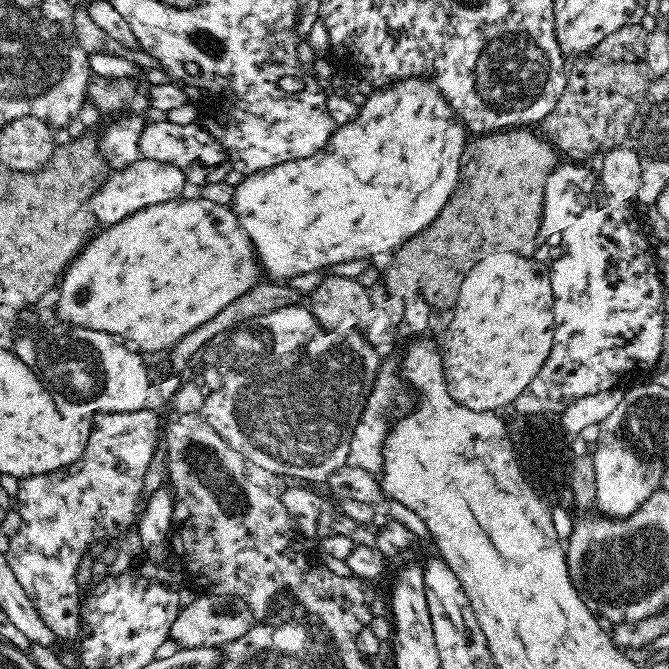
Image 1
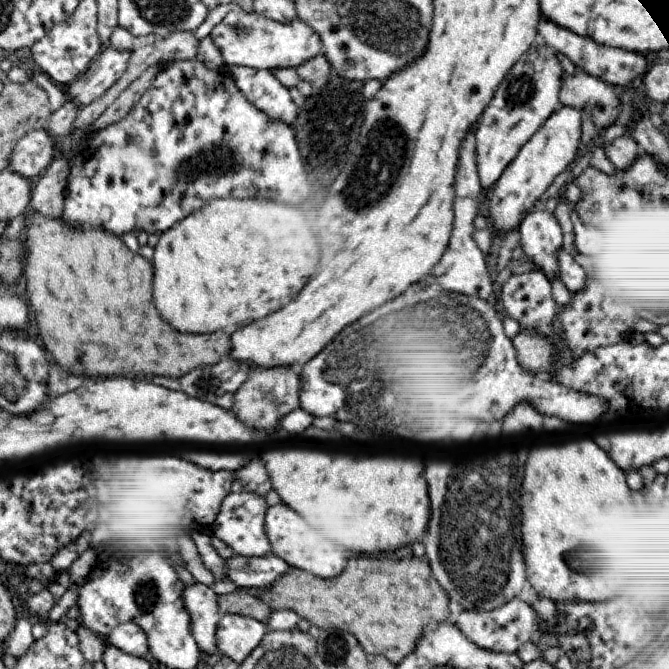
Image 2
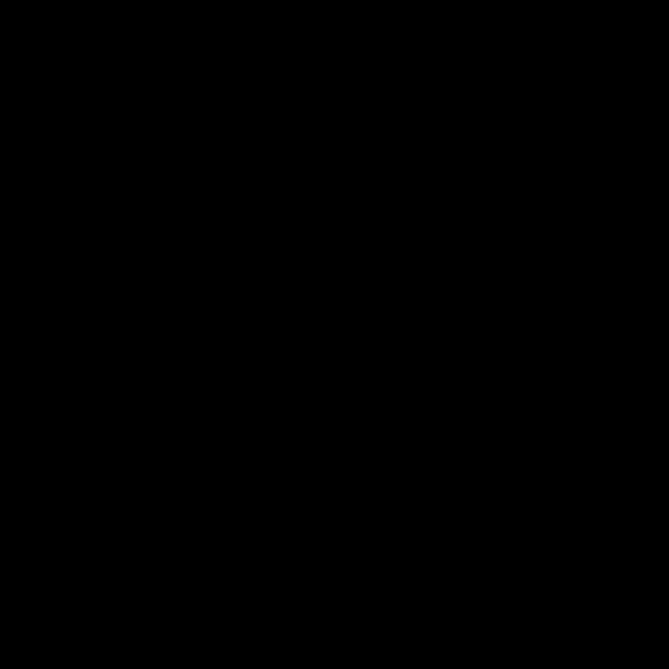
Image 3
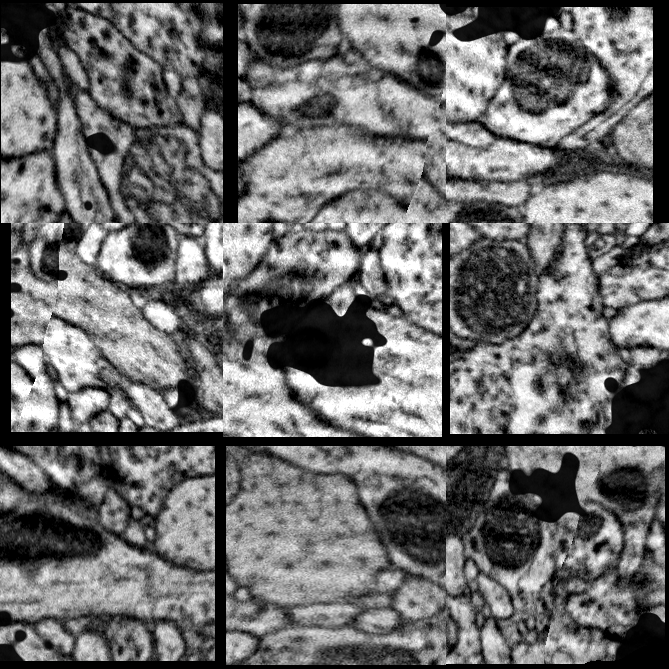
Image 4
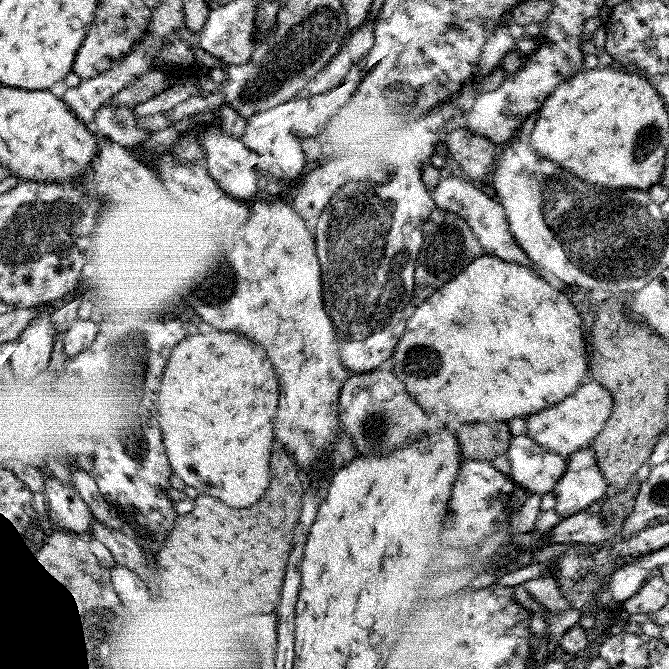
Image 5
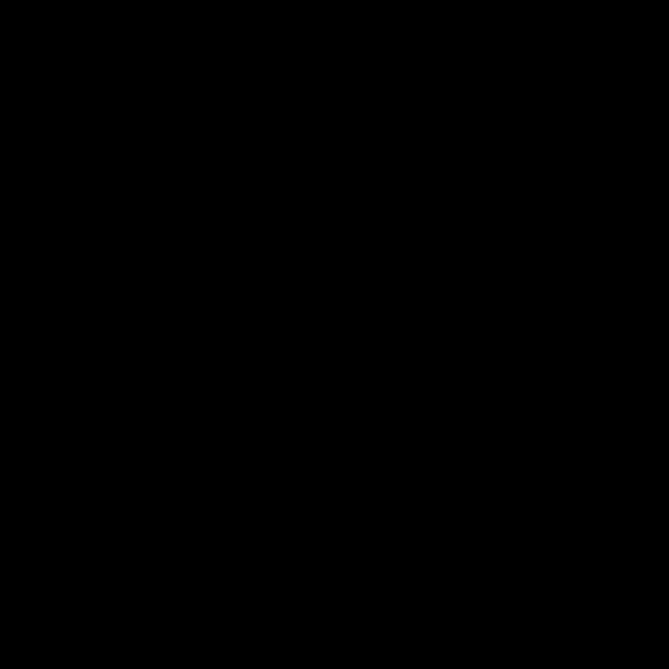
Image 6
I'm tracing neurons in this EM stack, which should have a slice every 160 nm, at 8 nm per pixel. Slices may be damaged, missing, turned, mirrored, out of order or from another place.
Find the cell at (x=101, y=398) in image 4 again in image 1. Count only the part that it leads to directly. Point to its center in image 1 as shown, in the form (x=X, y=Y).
(x=191, y=148)

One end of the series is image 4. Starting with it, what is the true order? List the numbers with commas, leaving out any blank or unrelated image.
4, 5, 2, 1

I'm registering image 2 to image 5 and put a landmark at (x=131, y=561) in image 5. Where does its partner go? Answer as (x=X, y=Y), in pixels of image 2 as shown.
(x=47, y=167)

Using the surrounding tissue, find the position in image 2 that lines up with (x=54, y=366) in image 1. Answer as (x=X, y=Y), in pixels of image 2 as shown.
(x=495, y=493)

